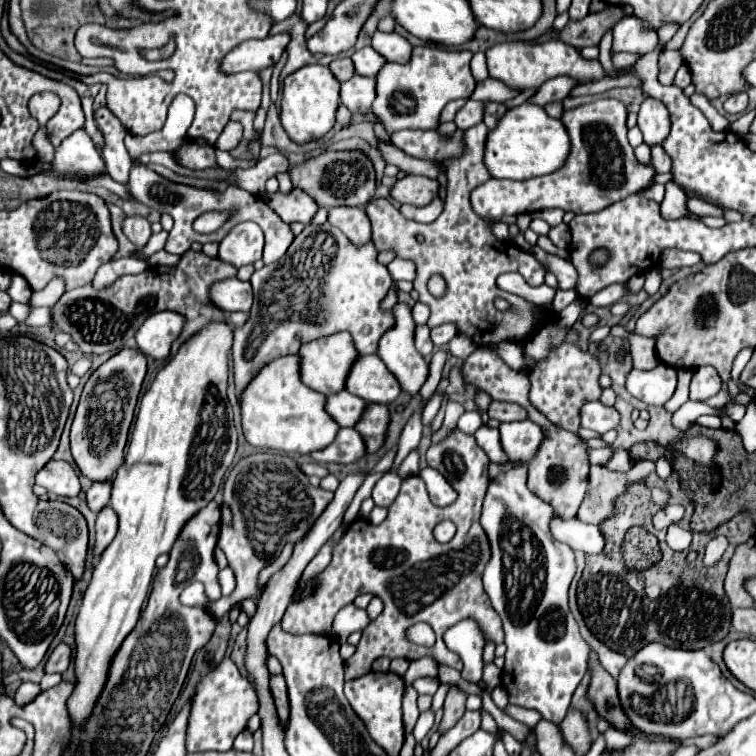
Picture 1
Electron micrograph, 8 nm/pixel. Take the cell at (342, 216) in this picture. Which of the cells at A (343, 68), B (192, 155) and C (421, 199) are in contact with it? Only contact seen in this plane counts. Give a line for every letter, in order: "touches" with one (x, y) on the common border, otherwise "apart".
A: apart
B: apart
C: apart

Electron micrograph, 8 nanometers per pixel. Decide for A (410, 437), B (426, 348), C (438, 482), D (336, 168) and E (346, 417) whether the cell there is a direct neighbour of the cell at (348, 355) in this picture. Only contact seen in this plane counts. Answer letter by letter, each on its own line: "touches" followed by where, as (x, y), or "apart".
A: apart
B: apart
C: apart
D: apart
E: touches (335, 392)

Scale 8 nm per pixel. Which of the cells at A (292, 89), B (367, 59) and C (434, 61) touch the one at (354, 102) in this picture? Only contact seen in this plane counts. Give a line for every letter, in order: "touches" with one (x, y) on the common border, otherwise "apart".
A: touches (339, 92)
B: touches (365, 75)
C: touches (375, 94)

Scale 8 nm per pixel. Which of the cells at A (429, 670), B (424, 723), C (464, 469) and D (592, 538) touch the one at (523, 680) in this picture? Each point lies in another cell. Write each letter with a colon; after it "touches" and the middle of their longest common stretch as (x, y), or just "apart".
A: apart
B: apart
C: touches (488, 562)
D: touches (556, 538)

